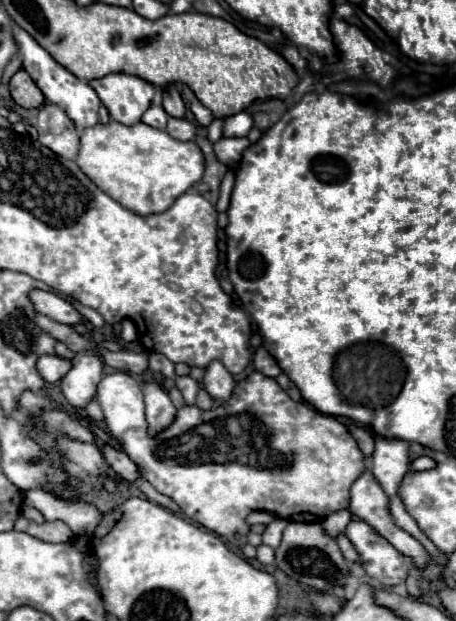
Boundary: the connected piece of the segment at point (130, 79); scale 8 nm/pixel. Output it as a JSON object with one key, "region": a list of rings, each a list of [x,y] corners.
{"region":[[[109,74],[93,80],[91,86],[101,98],[101,104],[109,110],[111,120],[125,126],[135,126],[141,122],[141,116],[151,106],[155,94],[151,84],[129,74]]]}

